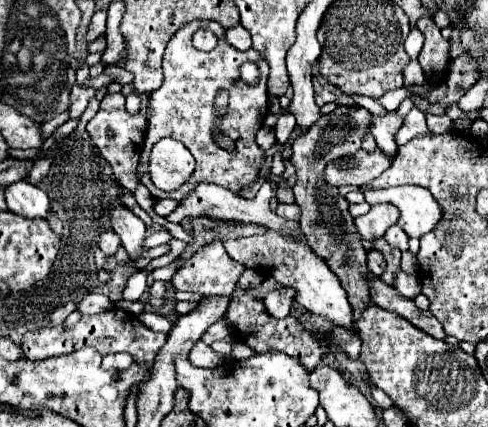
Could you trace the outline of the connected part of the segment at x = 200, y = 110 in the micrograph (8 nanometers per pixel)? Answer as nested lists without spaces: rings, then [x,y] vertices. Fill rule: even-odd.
[[[194,20],[194,22],[188,22],[186,26],[182,26],[174,36],[172,36],[172,40],[168,42],[168,46],[166,46],[166,52],[164,52],[164,84],[158,88],[158,90],[154,90],[152,94],[150,94],[150,98],[148,98],[148,130],[146,130],[146,138],[144,138],[144,148],[142,148],[142,154],[140,154],[140,164],[138,164],[138,174],[140,174],[140,182],[148,188],[148,192],[150,192],[150,196],[154,198],[154,200],[162,200],[162,198],[174,198],[174,200],[182,200],[182,198],[186,198],[188,194],[192,194],[192,190],[198,186],[198,184],[202,184],[202,182],[208,182],[208,184],[220,184],[220,186],[224,186],[224,188],[228,188],[230,192],[234,192],[234,194],[238,194],[238,196],[242,196],[242,192],[246,190],[246,188],[250,188],[256,180],[258,180],[258,174],[260,174],[260,168],[264,166],[264,160],[266,160],[266,152],[262,150],[262,148],[258,148],[258,144],[256,144],[256,132],[260,130],[260,126],[262,126],[262,122],[264,122],[264,118],[268,116],[268,90],[266,90],[266,80],[268,80],[268,72],[270,72],[270,68],[268,68],[268,62],[264,60],[264,58],[260,58],[260,56],[256,56],[254,54],[254,50],[250,50],[250,52],[240,52],[240,50],[236,50],[236,48],[232,48],[226,40],[224,40],[224,28],[222,26],[218,26],[218,22],[210,22],[210,20]],[[198,28],[206,28],[206,30],[212,30],[214,34],[216,34],[216,38],[218,38],[218,46],[212,50],[212,52],[200,52],[200,50],[196,50],[194,46],[192,46],[192,34],[198,30]],[[256,56],[256,58],[254,58]],[[250,58],[254,58],[254,62],[258,64],[258,68],[262,70],[262,78],[260,78],[260,82],[256,84],[256,86],[248,86],[248,84],[244,84],[242,80],[240,80],[240,76],[238,76],[238,68],[244,64],[244,62],[248,62]],[[220,90],[226,90],[228,94],[230,94],[230,104],[228,104],[228,112],[226,112],[226,116],[222,116],[222,118],[218,118],[216,114],[214,114],[214,96],[216,96],[216,92],[220,92]],[[218,124],[218,128],[220,128],[220,132],[222,134],[226,134],[226,136],[230,136],[236,144],[238,144],[238,148],[234,150],[234,152],[226,152],[226,150],[222,150],[222,148],[218,148],[216,144],[214,144],[214,134],[212,134],[212,128]],[[166,136],[170,136],[170,138],[174,138],[174,140],[178,140],[178,142],[182,142],[190,152],[192,152],[192,156],[194,156],[194,160],[196,160],[196,170],[194,170],[194,174],[192,174],[192,178],[182,186],[182,188],[178,188],[178,190],[174,190],[174,192],[162,192],[162,190],[158,190],[154,184],[152,184],[152,180],[150,180],[150,174],[148,174],[148,156],[150,156],[150,150],[152,150],[152,146],[160,140],[160,138],[166,138]]]

